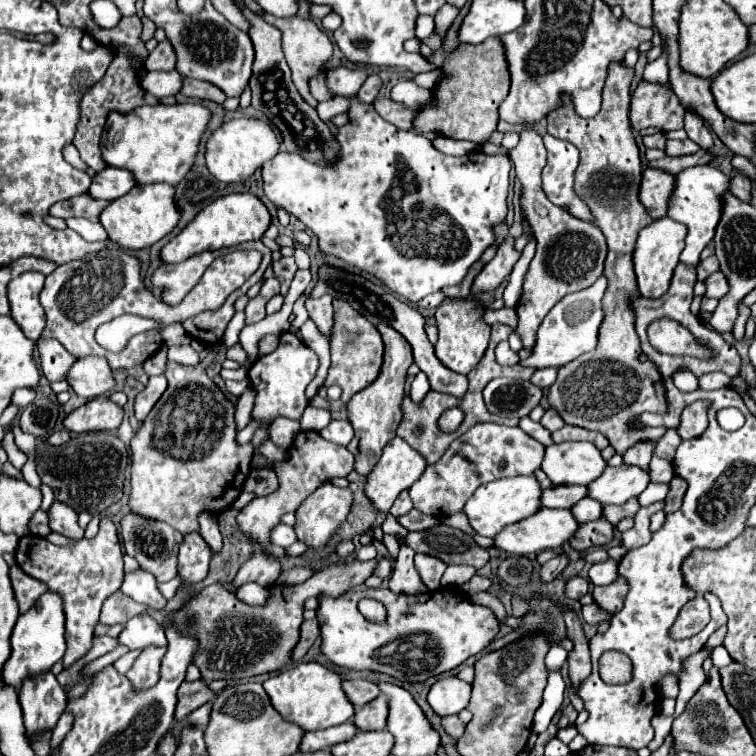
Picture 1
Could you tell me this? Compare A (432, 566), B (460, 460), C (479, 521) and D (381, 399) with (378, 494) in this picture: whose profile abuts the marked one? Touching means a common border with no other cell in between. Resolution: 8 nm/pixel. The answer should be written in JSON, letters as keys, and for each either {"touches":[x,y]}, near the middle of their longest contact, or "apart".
{"A":"apart","B":{"touches":[419,477]},"C":"apart","D":{"touches":[379,455]}}

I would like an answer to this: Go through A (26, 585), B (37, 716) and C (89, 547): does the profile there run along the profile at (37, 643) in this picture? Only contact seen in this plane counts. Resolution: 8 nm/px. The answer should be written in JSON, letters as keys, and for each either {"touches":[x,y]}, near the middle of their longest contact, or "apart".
{"A":{"touches":[36,602]},"B":{"touches":[32,676]},"C":{"touches":[64,619]}}

